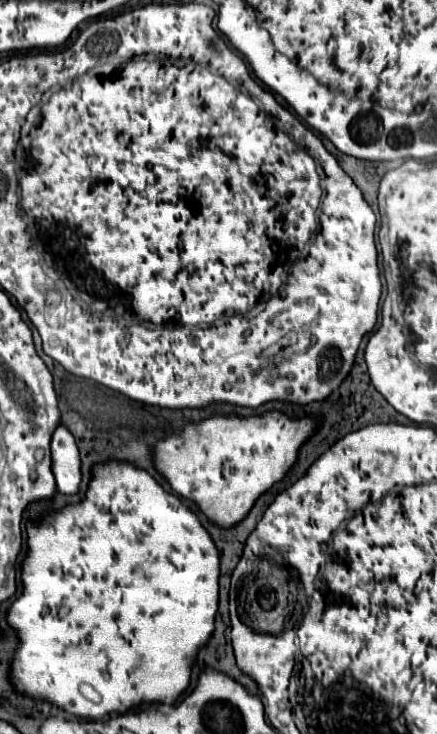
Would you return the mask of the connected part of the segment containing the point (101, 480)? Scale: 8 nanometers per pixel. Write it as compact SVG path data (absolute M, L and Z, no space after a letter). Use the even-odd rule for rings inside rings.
M106 462L92 468L92 480L86 498L78 506L66 506L62 512L46 518L40 524L28 524L28 554L22 564L24 594L12 604L8 622L18 628L20 648L12 662L12 684L18 692L32 698L44 698L74 716L106 718L112 712L124 712L140 702L166 702L172 704L190 684L190 668L198 650L210 640L214 632L214 616L218 612L218 576L220 558L218 550L202 528L198 516L182 504L182 500L166 490L144 470L126 462Z

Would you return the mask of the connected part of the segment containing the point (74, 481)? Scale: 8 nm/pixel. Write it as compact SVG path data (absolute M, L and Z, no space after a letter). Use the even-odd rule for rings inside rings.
M58 426L58 430L52 436L52 472L56 476L58 492L72 496L80 490L80 454L74 442L74 436L64 426Z

